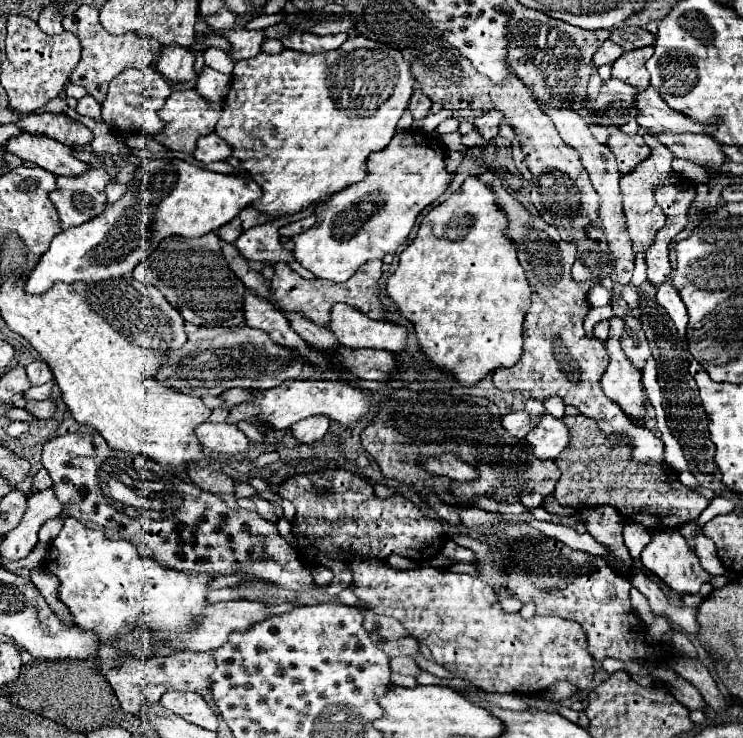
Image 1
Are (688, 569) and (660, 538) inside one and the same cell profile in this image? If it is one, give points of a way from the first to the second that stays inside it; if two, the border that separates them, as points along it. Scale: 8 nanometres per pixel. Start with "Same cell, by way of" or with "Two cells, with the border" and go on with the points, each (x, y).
Same cell, by way of (678, 562), (659, 550)

